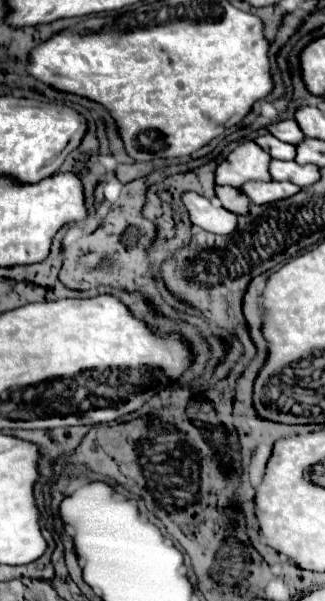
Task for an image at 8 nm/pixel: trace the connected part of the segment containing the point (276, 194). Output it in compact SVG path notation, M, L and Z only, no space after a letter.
M246 182L242 186L242 192L254 202L254 204L272 204L278 200L286 200L294 194L298 194L298 186L292 182Z

